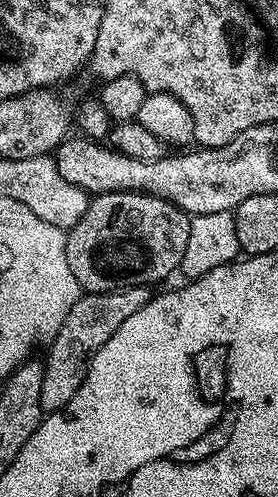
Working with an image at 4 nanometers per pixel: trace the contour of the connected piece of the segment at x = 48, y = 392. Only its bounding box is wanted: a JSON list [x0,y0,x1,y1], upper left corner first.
[42,287,150,413]

